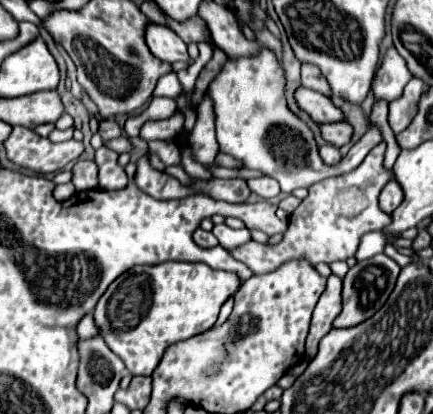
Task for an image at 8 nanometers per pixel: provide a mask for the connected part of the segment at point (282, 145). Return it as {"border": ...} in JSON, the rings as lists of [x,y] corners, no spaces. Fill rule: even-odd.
{"border":[[[262,48],[258,56],[228,60],[208,88],[214,100],[216,138],[222,152],[242,160],[246,168],[276,178],[284,194],[290,194],[296,188],[308,188],[308,184],[314,184],[316,180],[350,172],[376,144],[382,142],[380,128],[370,124],[370,130],[350,148],[342,162],[336,168],[328,168],[318,156],[318,146],[314,142],[304,144],[304,128],[308,126],[288,110],[284,84],[286,78],[280,62],[270,50]]]}

